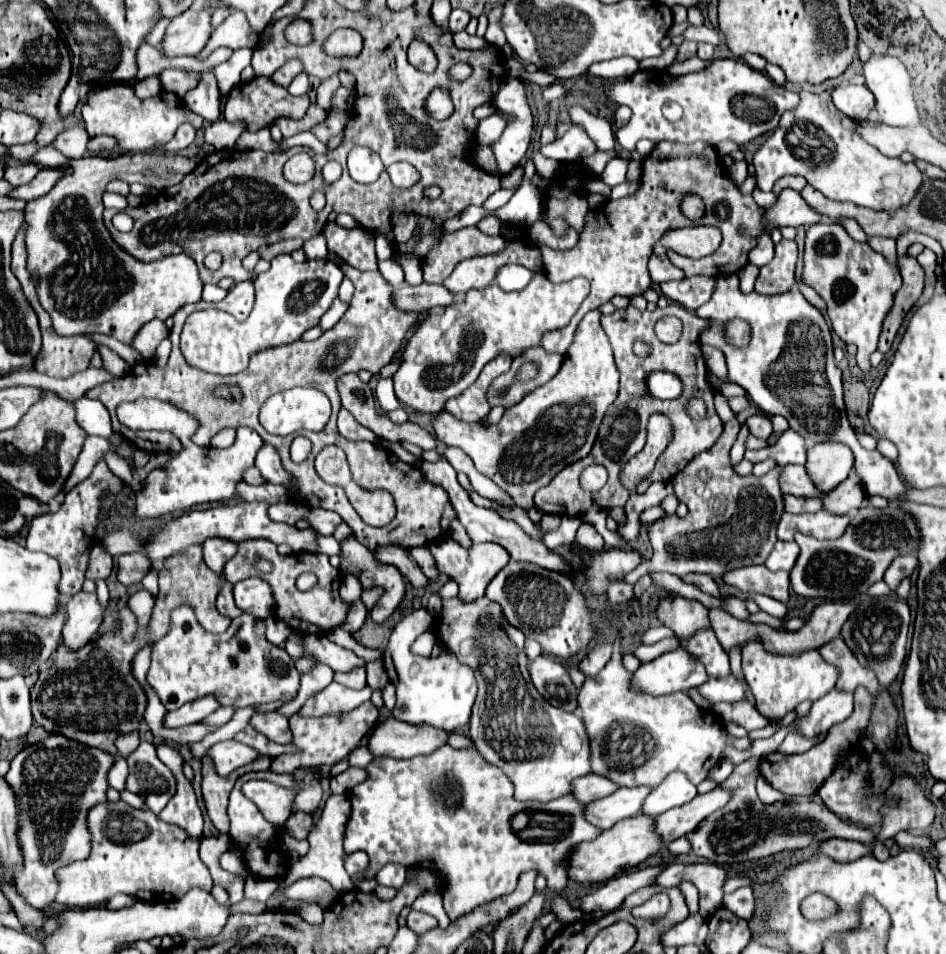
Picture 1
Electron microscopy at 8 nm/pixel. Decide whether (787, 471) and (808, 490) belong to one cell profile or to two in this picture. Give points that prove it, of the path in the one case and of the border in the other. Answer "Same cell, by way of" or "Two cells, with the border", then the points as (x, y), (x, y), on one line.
Same cell, by way of (797, 482)

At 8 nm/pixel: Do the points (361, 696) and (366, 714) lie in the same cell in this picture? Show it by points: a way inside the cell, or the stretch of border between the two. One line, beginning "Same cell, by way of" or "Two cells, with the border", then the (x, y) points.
Two cells, with the border (298, 714), (303, 717), (333, 716), (346, 713), (347, 711), (352, 711), (353, 709), (360, 707), (362, 704), (370, 702)

